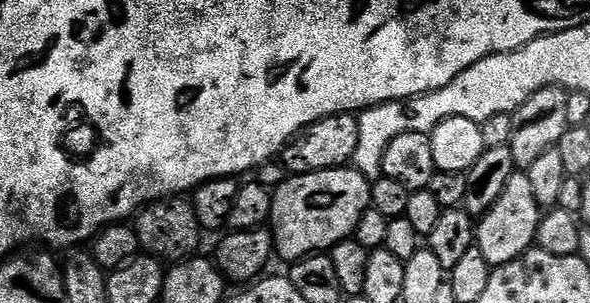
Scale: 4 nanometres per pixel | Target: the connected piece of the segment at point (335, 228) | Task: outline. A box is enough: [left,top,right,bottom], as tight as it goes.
[270,167,372,263]

